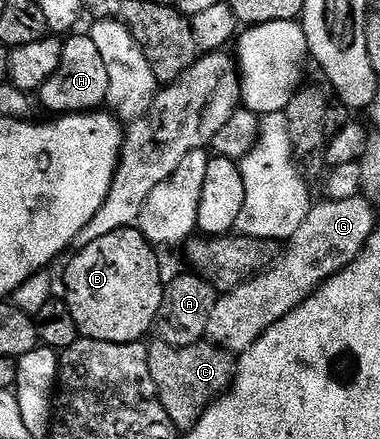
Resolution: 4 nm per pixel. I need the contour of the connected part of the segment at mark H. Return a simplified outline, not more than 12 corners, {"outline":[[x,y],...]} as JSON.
{"outline":[[89,33],[62,42],[36,94],[54,116],[97,111],[108,68]]}

